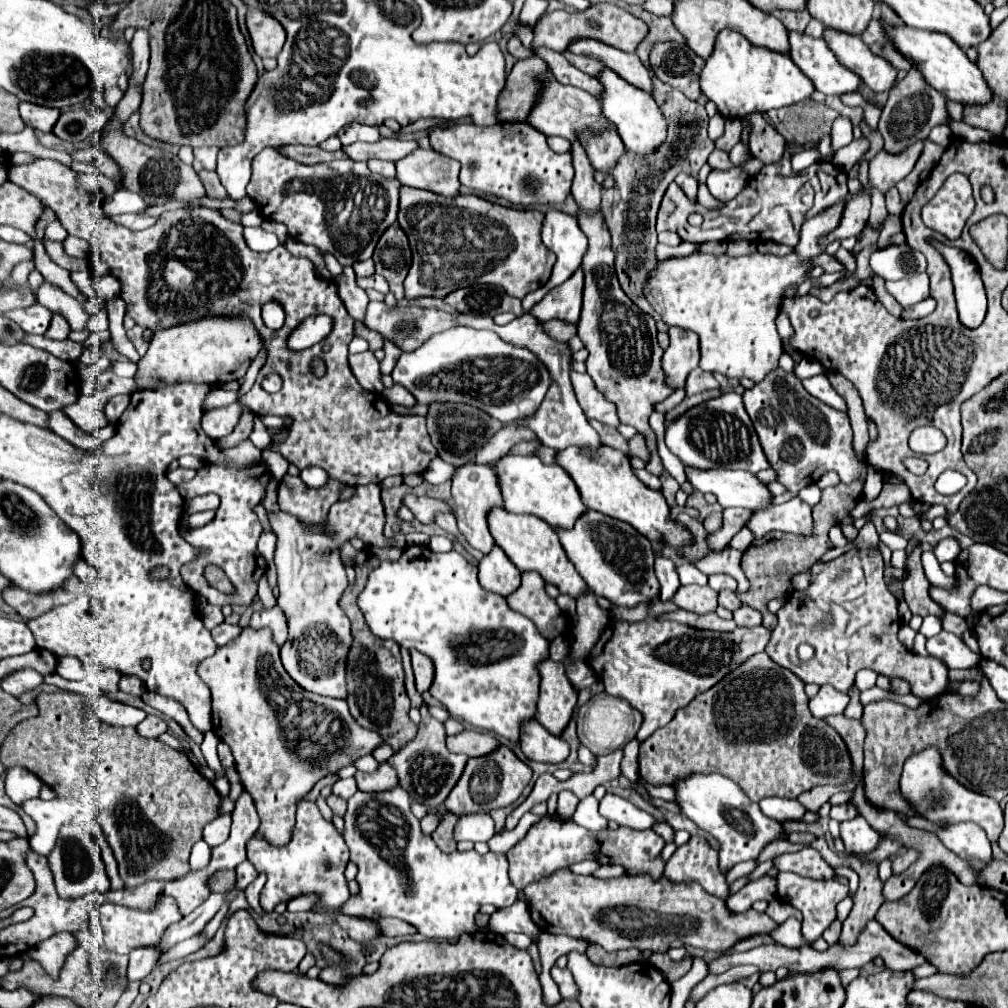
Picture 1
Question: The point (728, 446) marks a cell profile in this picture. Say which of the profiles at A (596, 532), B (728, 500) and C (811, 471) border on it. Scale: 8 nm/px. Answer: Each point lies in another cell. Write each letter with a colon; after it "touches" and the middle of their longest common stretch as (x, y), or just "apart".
A: apart
B: touches (721, 467)
C: touches (755, 432)

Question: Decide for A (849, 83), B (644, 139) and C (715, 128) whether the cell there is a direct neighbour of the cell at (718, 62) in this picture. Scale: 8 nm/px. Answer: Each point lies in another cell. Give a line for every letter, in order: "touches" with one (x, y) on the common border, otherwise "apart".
A: touches (802, 72)
B: apart
C: touches (722, 115)

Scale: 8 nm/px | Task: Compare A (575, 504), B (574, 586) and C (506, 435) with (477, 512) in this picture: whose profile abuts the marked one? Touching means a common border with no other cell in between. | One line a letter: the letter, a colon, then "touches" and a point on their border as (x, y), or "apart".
A: touches (497, 483)
B: touches (487, 523)
C: touches (481, 464)

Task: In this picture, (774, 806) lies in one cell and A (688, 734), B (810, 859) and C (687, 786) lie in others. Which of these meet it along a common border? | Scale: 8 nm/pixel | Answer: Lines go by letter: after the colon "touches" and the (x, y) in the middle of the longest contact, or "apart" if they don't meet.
A: touches (777, 796)
B: apart
C: touches (767, 815)

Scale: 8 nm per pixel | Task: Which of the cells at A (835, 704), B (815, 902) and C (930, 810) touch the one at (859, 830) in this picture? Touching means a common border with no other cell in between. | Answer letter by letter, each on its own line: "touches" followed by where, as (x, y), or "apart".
A: apart
B: apart
C: apart

